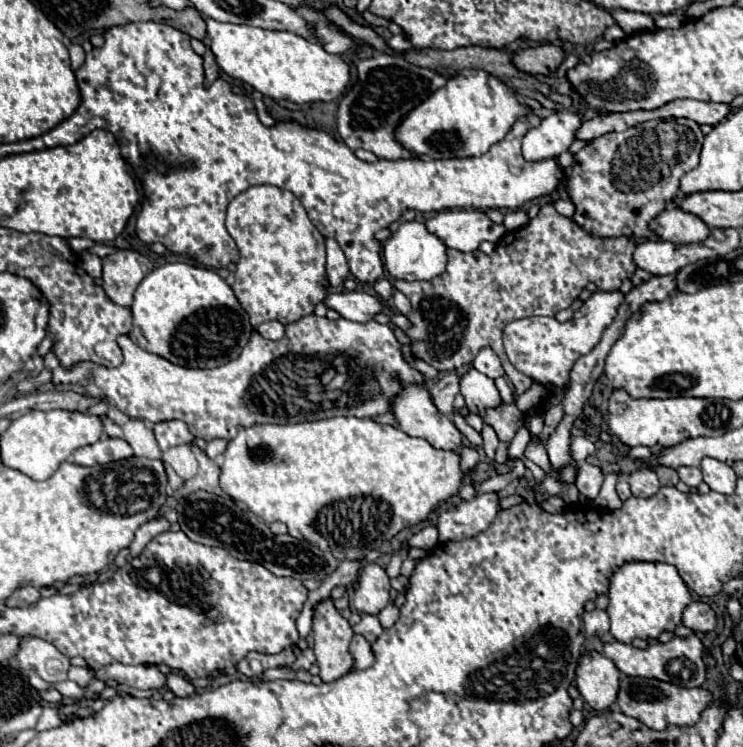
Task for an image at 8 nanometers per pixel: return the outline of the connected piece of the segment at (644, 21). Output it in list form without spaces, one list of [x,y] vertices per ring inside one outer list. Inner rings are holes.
[[[613,10],[611,12],[617,26],[621,26],[621,30],[631,36],[633,32],[645,32],[645,30],[655,30],[655,22],[651,14],[641,14],[641,12],[629,12],[629,10]]]

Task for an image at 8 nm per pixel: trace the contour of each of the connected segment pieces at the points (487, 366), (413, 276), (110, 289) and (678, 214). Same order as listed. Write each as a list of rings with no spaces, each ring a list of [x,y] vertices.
[[[481,348],[477,358],[473,360],[473,368],[479,370],[481,374],[489,376],[489,378],[499,378],[499,376],[505,376],[503,368],[501,368],[501,362],[497,358],[497,354],[491,350],[491,348]]]
[[[403,222],[399,226],[399,230],[385,240],[383,244],[383,258],[385,258],[385,268],[387,272],[399,280],[429,280],[435,278],[437,274],[445,272],[445,264],[447,264],[447,246],[441,242],[441,238],[437,238],[435,234],[429,234],[429,230],[425,228],[425,222]]]
[[[115,250],[103,258],[103,276],[101,288],[107,298],[119,306],[129,308],[133,302],[135,288],[145,278],[147,270],[153,270],[153,264],[147,256],[135,250]]]
[[[667,206],[661,214],[657,214],[657,218],[653,218],[649,228],[661,240],[677,244],[693,244],[709,236],[709,228],[703,220],[675,206]]]

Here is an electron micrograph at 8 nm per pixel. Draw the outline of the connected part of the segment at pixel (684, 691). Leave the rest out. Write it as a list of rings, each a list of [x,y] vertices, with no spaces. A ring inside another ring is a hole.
[[[623,676],[617,694],[617,706],[623,714],[641,720],[645,726],[653,730],[663,730],[669,724],[677,726],[693,726],[699,720],[699,714],[713,702],[713,696],[703,688],[681,688],[657,678],[641,678],[641,676]]]

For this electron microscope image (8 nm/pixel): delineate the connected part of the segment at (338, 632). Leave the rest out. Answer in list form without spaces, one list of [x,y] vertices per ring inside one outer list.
[[[321,600],[313,608],[313,650],[321,668],[319,676],[323,682],[333,682],[351,670],[351,638],[353,630],[349,622],[341,616],[341,612],[335,608],[333,600]]]

